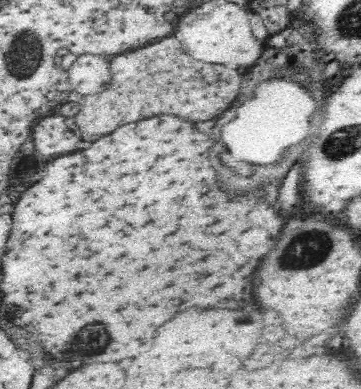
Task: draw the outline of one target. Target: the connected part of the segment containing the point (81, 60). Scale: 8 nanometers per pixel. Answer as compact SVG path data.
M82 54L68 58L66 81L79 96L95 92L105 82L112 79L112 67L108 57L96 54Z

